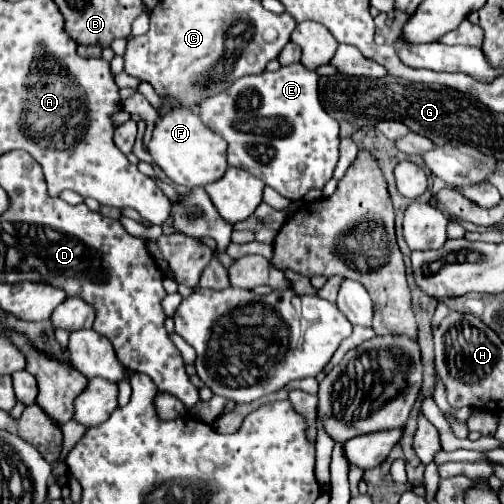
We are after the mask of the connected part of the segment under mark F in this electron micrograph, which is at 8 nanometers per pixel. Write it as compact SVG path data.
M172 107L164 115L158 117L152 139L148 143L148 153L152 155L154 163L168 175L170 181L182 187L204 187L224 175L228 169L226 163L226 143L210 131L200 115L188 107Z

